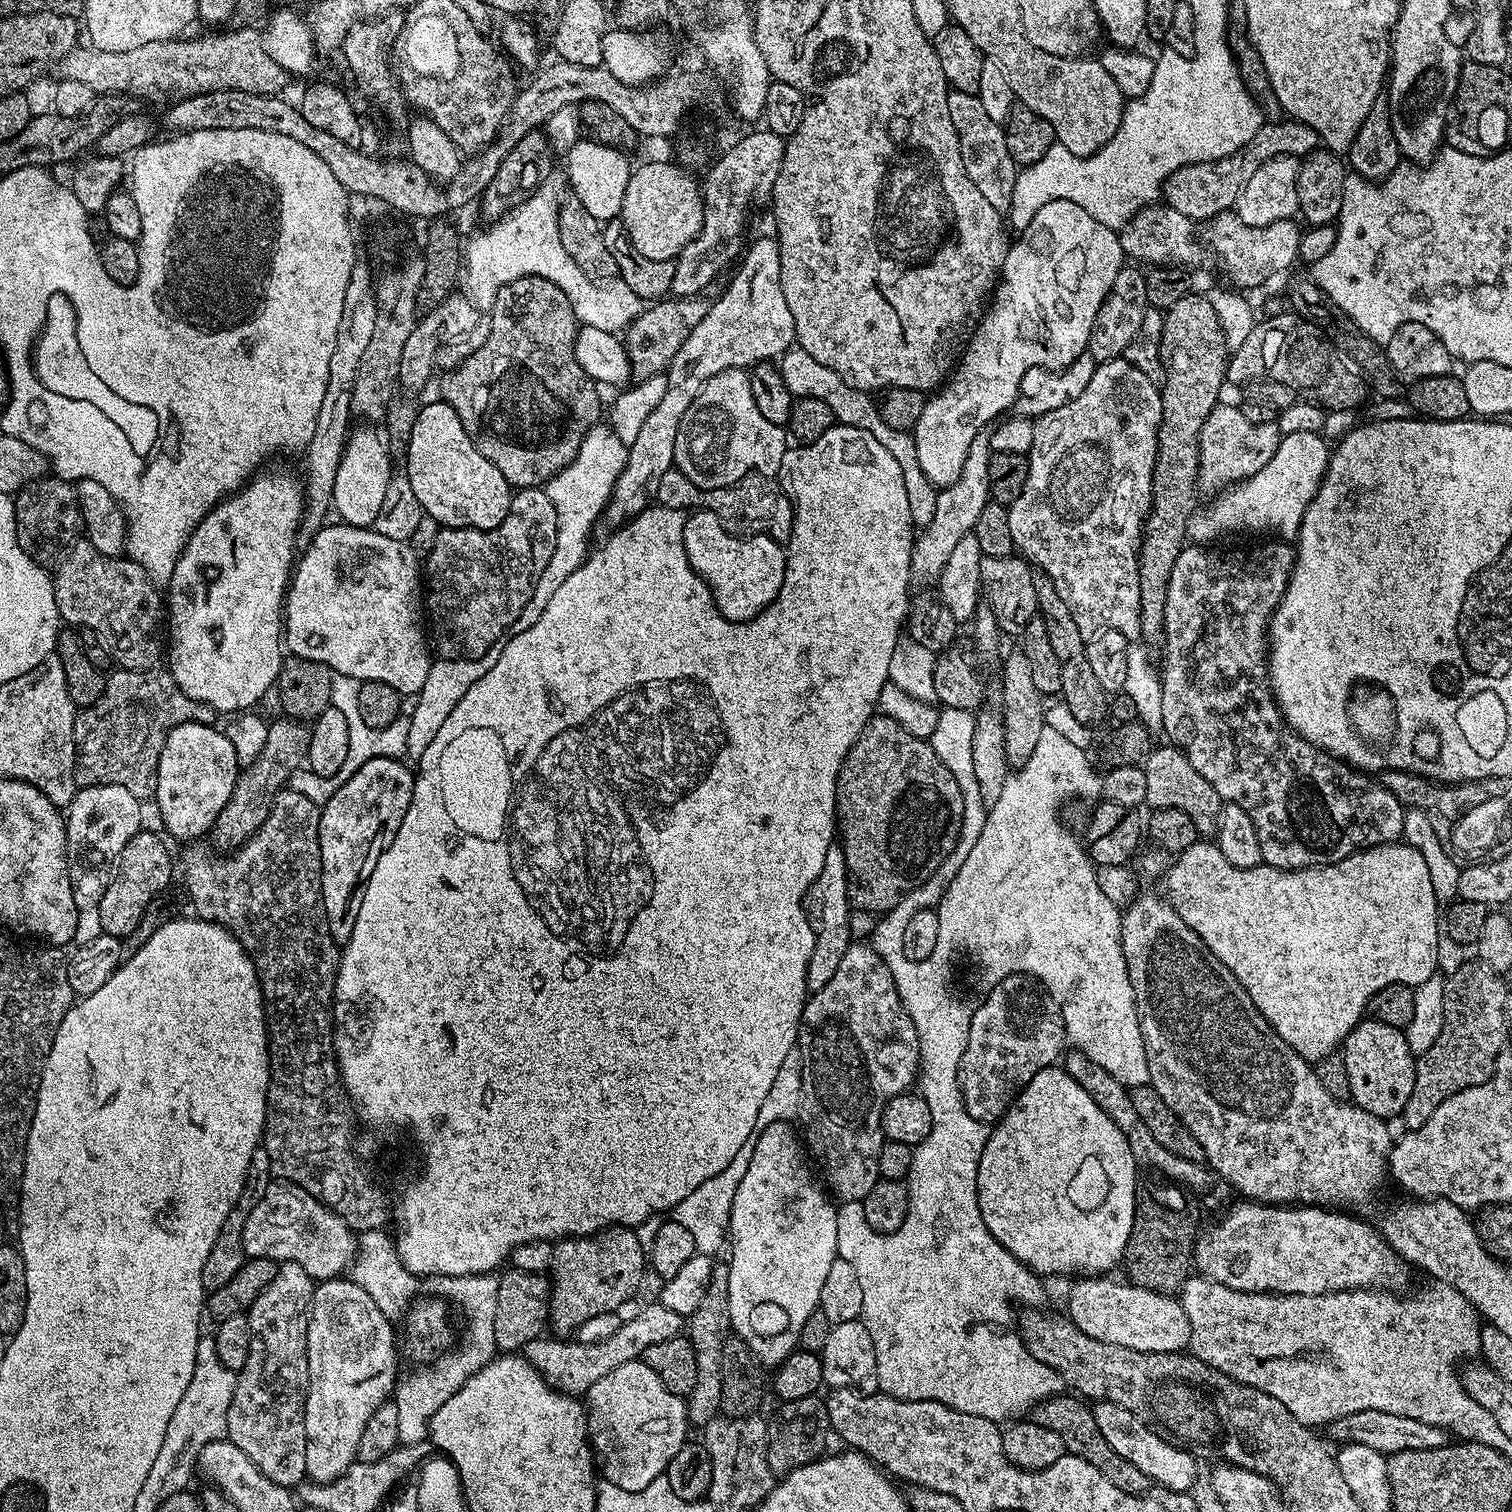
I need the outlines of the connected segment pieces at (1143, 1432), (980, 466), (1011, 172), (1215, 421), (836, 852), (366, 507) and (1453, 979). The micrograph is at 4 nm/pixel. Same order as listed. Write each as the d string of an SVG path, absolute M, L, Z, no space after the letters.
M1107 1398L1099 1402L1100 1405L1092 1408L1098 1430L1102 1430L1106 1442L1110 1442L1110 1446L1119 1456L1126 1458L1126 1462L1134 1462L1134 1466L1138 1466L1138 1470L1142 1470L1142 1474L1146 1474L1149 1481L1155 1482L1161 1488L1168 1488L1171 1492L1188 1492L1191 1489L1191 1484L1196 1480L1197 1457L1183 1447L1163 1440L1121 1404L1115 1404Z
M984 434L976 436L966 454L960 477L953 484L937 491L934 518L930 518L912 545L912 571L917 577L938 578L946 566L946 558L950 558L950 553L954 551L954 546L958 546L958 541L975 529L978 514L982 514L982 506L990 503L988 463L991 457L989 437Z
M949 91L948 105L950 122L954 122L958 146L962 150L962 162L966 166L966 174L970 174L970 182L978 186L978 191L989 200L994 210L1007 213L1014 194L1018 165L1010 158L1002 125L986 114L982 102L973 93Z
M1217 403L1216 408L1210 410L1206 422L1202 422L1200 441L1196 443L1198 453L1198 467L1196 469L1196 484L1204 488L1223 490L1239 484L1242 480L1249 480L1270 458L1274 458L1274 450L1278 450L1282 439L1279 423L1255 424L1242 414L1242 410L1235 403Z
M832 843L830 850L826 850L826 862L822 866L822 874L809 886L804 896L804 910L808 914L808 921L816 937L814 938L814 954L810 954L810 966L806 966L806 982L809 993L822 990L830 978L838 971L838 965L846 954L846 950L853 944L848 925L848 871L846 858L839 843Z
M353 427L344 444L344 453L338 466L338 478L334 478L334 498L332 507L335 515L343 523L353 524L356 528L367 528L378 518L378 510L382 510L382 498L386 498L386 486L390 486L394 469L388 457L388 448L384 440L375 432L375 427Z
M1479 962L1464 964L1461 968L1456 968L1452 973L1447 973L1444 982L1444 1021L1442 1022L1442 1034L1434 1041L1434 1046L1430 1050L1419 1053L1416 1062L1416 1081L1414 1090L1410 1094L1412 1104L1406 1102L1408 1109L1407 1116L1426 1116L1434 1114L1446 1098L1458 1094L1467 1088L1473 1088L1479 1084L1487 1085L1492 1072L1497 1071L1496 1059L1500 1056L1500 1051L1504 1049L1505 1040L1509 1039L1508 1024L1509 1017L1504 1015L1506 998L1510 994L1510 988L1504 985L1505 977L1501 973L1490 970L1487 966Z

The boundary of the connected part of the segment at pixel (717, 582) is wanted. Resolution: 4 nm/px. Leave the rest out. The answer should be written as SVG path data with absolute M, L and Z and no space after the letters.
M696 510L685 519L682 538L692 569L708 583L716 609L727 620L752 620L768 607L784 584L786 552L769 536L748 536L733 540L723 520L713 512Z

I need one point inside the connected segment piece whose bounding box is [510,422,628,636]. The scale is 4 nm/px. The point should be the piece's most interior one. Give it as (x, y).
(580, 491)

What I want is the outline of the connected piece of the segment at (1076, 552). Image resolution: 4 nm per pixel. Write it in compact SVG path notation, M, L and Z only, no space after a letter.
M1121 358L1097 363L1090 386L1074 402L1035 417L1032 425L1034 442L1026 454L1026 486L1022 486L1015 502L1007 505L1010 538L1015 551L1054 582L1054 590L1070 606L1074 623L1085 638L1113 628L1129 642L1140 640L1138 554L1142 525L1152 506L1152 475L1161 422L1160 388L1142 370Z

